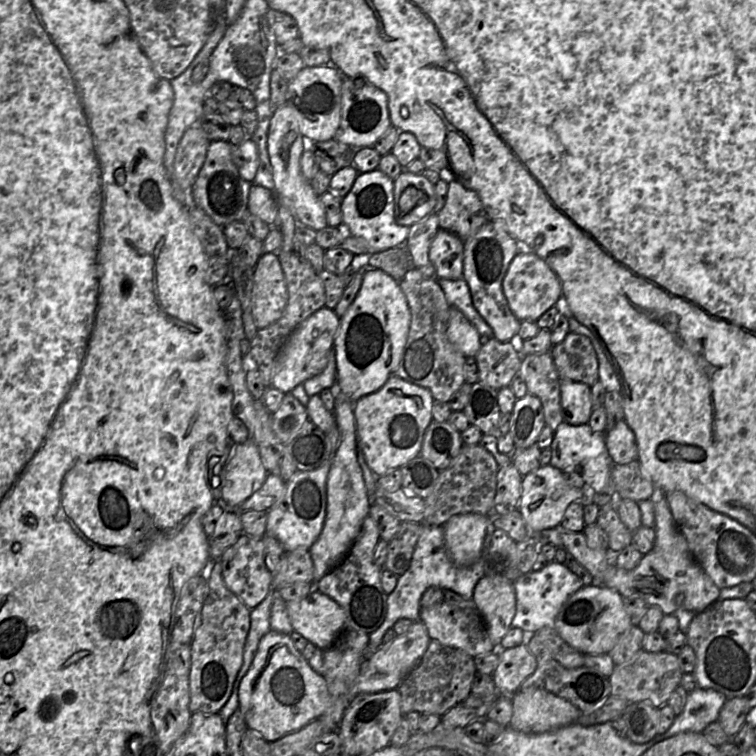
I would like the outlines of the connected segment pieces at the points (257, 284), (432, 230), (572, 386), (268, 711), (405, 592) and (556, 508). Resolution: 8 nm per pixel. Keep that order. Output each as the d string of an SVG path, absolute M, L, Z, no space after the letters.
M265 253L254 267L253 315L258 329L278 321L288 303L288 288L277 253Z
M432 213L426 219L410 226L409 229L405 246L411 256L412 266L420 270L428 279L438 281L441 278L437 277L429 259L430 246L440 229L437 214Z
M561 379L560 400L564 422L575 426L588 423L594 409L590 386L582 382Z
M272 629L258 644L251 666L240 682L238 698L247 728L259 733L268 743L318 719L331 701L325 678L310 667L289 635Z
M423 526L408 570L398 577L395 589L387 596L387 614L381 626L369 635L368 647L377 652L386 632L402 618L411 621L420 620L420 600L423 593L431 586L449 589L460 596L471 592L483 576L480 576L480 561L470 567L458 567L450 560L444 543L442 526Z
M550 465L540 466L523 476L518 510L525 520L528 535L530 532L559 526L567 507L572 502L579 501L585 495L592 494L599 493L587 487L576 488L570 486L563 477L563 471Z

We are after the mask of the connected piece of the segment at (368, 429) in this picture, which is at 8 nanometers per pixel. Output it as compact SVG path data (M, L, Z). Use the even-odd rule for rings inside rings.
M391 375L379 390L354 403L357 442L365 463L377 477L401 468L420 455L425 430L432 421L433 402L426 388Z

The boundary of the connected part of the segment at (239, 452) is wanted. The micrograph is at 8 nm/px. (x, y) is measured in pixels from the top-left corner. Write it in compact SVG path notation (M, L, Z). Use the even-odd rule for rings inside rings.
M253 439L235 445L223 470L221 503L226 509L237 509L261 488L268 475Z

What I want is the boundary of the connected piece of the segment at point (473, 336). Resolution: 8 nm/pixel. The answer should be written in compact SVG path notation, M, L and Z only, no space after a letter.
M455 307L450 308L447 337L466 358L475 357L484 341L476 328Z

